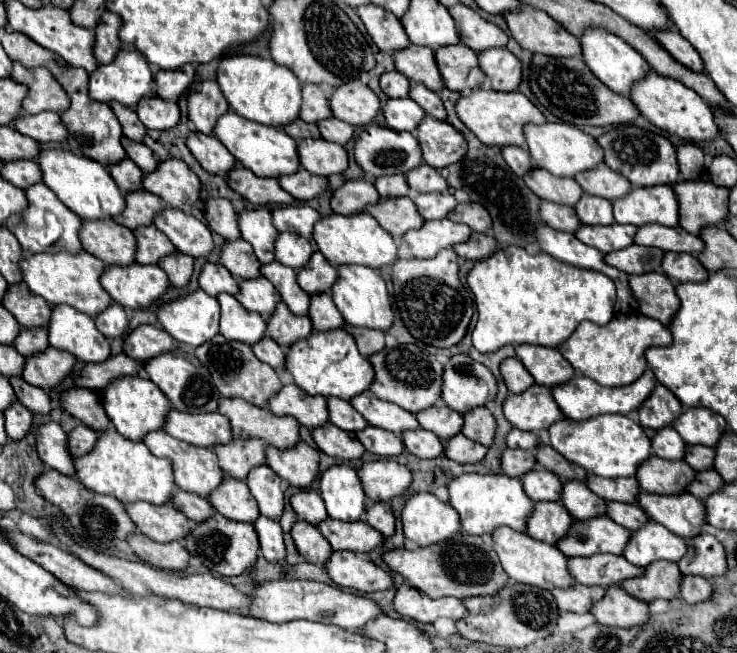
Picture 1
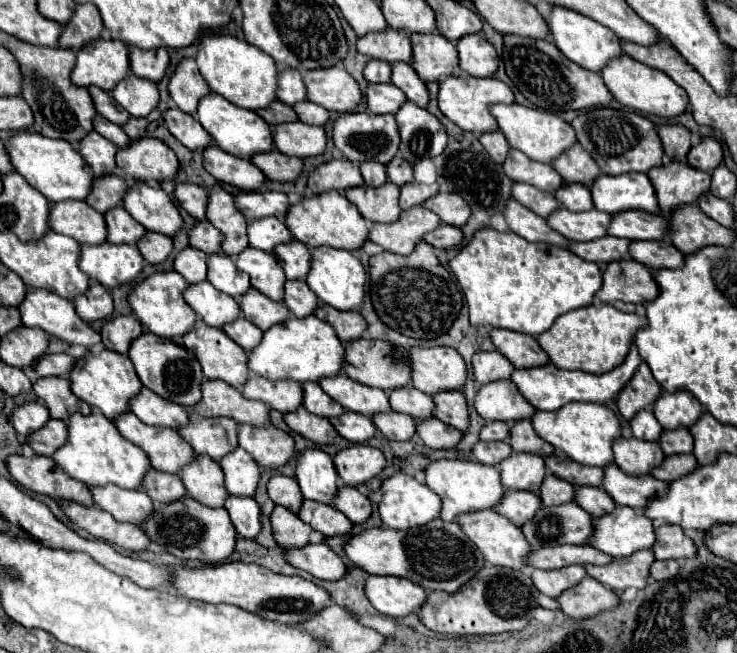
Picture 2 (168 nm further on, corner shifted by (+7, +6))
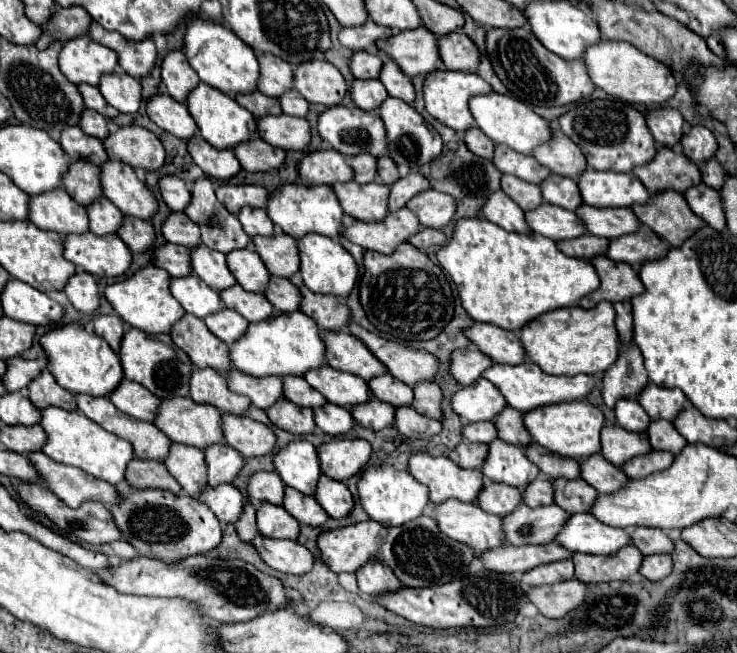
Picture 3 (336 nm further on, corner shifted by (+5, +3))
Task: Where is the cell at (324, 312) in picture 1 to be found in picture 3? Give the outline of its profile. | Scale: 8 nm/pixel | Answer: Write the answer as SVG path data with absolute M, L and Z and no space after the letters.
M269 277L269 285L263 291L263 295L269 299L269 303L279 309L281 313L291 313L297 311L299 303L301 303L301 293L297 291L297 287L285 279L285 277Z

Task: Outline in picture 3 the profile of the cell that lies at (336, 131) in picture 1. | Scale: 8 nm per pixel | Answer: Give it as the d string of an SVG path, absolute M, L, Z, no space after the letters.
M289 89L279 97L279 103L285 111L285 115L293 115L293 117L303 117L309 109L309 103L299 95L299 91Z

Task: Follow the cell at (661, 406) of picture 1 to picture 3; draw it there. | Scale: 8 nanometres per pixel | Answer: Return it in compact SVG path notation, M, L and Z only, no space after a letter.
M621 345L619 357L611 369L603 373L603 401L609 409L615 407L615 401L621 397L635 397L639 387L647 383L647 371L643 365L643 357L637 345Z

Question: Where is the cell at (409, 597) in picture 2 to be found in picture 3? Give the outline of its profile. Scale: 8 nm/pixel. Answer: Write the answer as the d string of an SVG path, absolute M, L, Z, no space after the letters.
M377 561L365 563L363 567L359 567L359 571L355 571L355 575L357 575L359 593L363 593L363 595L377 597L381 593L397 591L401 587L395 573L389 567L385 567L383 563L377 563Z

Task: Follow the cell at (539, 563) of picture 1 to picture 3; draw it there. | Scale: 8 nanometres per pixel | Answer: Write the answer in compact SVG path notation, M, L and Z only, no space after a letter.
M457 499L433 503L433 519L439 531L459 543L475 547L477 553L505 543L501 517L485 513L477 503L463 503Z

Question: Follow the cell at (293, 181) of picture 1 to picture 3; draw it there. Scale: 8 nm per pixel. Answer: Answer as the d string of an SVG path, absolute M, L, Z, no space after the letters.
M251 139L251 143L239 143L235 147L235 157L241 163L241 169L255 173L255 171L271 171L283 165L285 151L271 147L263 139Z

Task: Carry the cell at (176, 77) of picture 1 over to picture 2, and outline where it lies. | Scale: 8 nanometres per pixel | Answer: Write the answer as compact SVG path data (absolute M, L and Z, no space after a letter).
M129 46L129 60L131 60L131 72L135 76L153 80L153 82L161 82L171 64L165 48L139 50L139 48Z

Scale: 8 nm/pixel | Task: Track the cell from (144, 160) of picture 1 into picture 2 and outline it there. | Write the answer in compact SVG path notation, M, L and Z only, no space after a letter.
M95 116L95 120L93 120L93 126L95 126L95 130L103 136L103 138L107 138L107 140L111 140L117 148L127 148L129 146L129 136L123 132L123 128L121 126L117 126L117 124L113 124L113 122L109 122L107 118L103 118L103 116Z

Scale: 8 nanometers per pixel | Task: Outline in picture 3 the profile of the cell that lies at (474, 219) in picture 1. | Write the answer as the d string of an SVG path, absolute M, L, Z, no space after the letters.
M427 189L411 197L405 207L417 215L421 225L435 229L445 227L455 215L455 201L449 195L443 195L435 189Z

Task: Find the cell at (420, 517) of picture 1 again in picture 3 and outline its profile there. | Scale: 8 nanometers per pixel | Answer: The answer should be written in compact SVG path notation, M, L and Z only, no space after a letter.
M367 465L357 481L357 493L365 513L385 527L399 527L417 519L429 503L427 487L415 481L407 471L397 471L391 465Z

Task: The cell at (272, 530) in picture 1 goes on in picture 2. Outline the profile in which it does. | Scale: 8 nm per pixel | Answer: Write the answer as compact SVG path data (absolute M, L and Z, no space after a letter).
M229 496L225 502L225 508L231 516L233 526L237 528L237 534L249 540L255 540L261 532L261 508L253 498L243 496Z

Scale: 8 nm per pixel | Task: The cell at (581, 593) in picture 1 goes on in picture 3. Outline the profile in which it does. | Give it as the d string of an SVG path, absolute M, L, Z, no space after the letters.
M561 559L555 563L547 563L547 565L539 565L533 567L531 571L521 575L521 583L525 587L531 585L553 585L553 583L561 583L573 579L573 561L571 559Z

